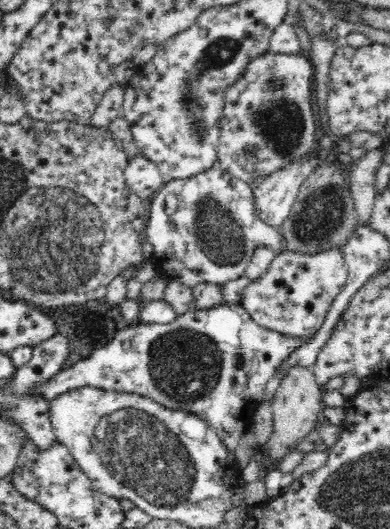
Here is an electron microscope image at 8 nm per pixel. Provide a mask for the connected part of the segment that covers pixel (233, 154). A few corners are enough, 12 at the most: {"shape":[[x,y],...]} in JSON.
{"shape":[[308,55],[224,90],[216,165],[255,185],[318,149]]}

